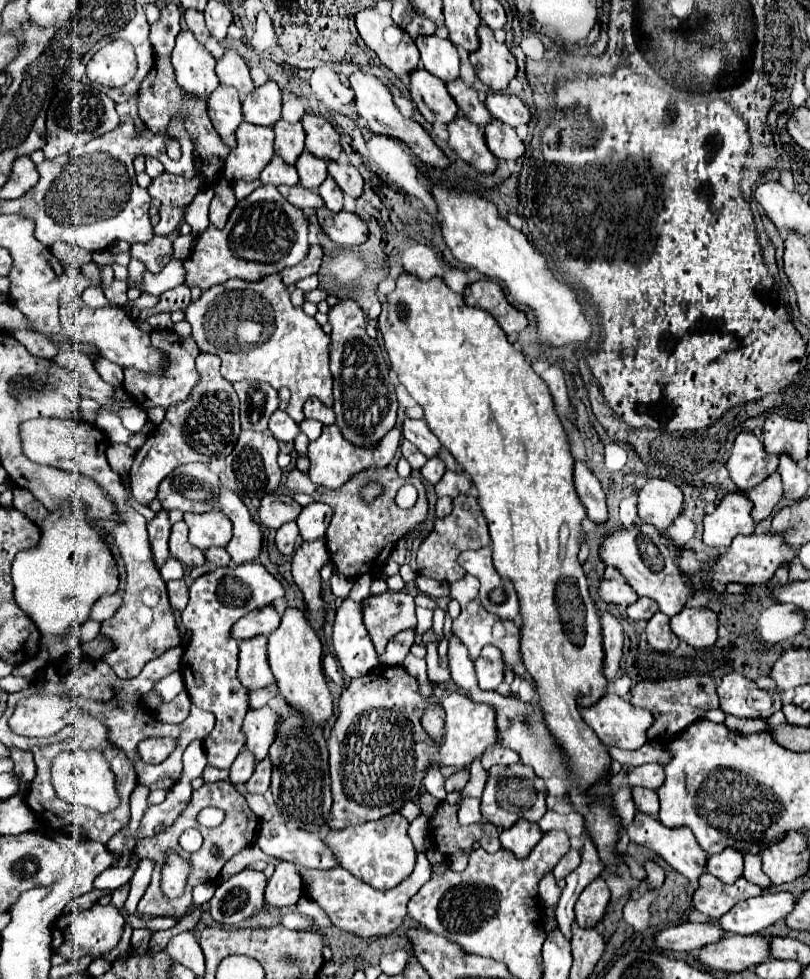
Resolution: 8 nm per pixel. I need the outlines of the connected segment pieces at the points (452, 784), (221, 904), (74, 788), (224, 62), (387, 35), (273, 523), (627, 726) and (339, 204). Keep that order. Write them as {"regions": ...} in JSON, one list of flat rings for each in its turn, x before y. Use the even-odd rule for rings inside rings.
{"regions":[[[459,769,457,773,453,773,445,783,447,791,461,791,465,787,465,783,469,781,469,771,467,769]],[[251,869,223,881,211,897,211,917,223,925,237,925,239,921,257,915,263,907,265,881,267,877,261,871]],[[77,749,77,751,59,753,51,765,51,783,53,783,53,789,59,799,73,803,73,805,77,803,77,805,91,807,91,809,99,811,101,815,111,813,120,803,113,771,101,751]],[[233,49,225,51,225,55,219,59,215,71,217,71,217,77,219,77,221,85,231,85,243,95,247,95,255,89,255,85,249,77,249,67,245,65,245,61]],[[363,9,357,13,357,29,361,39,365,41,365,45,375,51,375,55,379,57,379,61,391,69,399,79,407,81,407,77,419,69,419,49,415,45,415,41,399,27,393,23,391,17,383,17,377,13,377,9]],[[271,493,271,495,265,495,261,499,261,507,259,507,259,521,265,525,265,527,271,527,271,529,279,529,283,523,287,521,295,521,301,513,301,505,297,501,291,499,291,503,285,503,281,499,283,495,277,495,277,493]],[[609,691,603,699,599,699,591,707,583,707,581,715,585,723,597,733,597,737,603,741,607,747,619,747,619,749,639,749,647,743,647,729,653,725,653,713,649,709,633,707,629,701,621,699,613,691]],[[327,177,321,187,317,189,317,193,323,197,325,207,333,213,339,213,343,209,343,191,339,189,339,185,333,181,333,177]]]}

